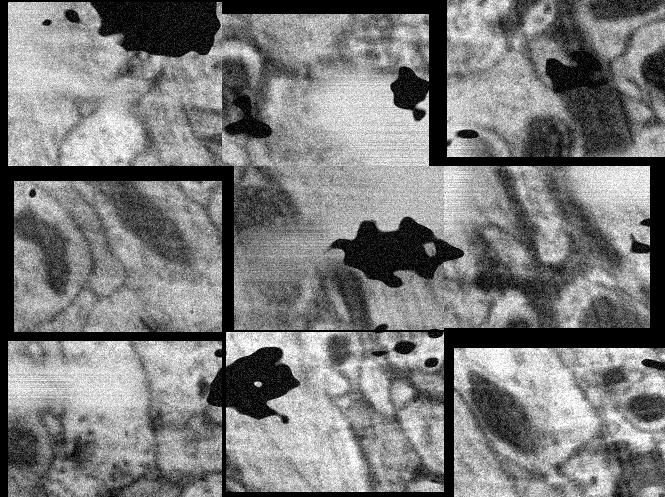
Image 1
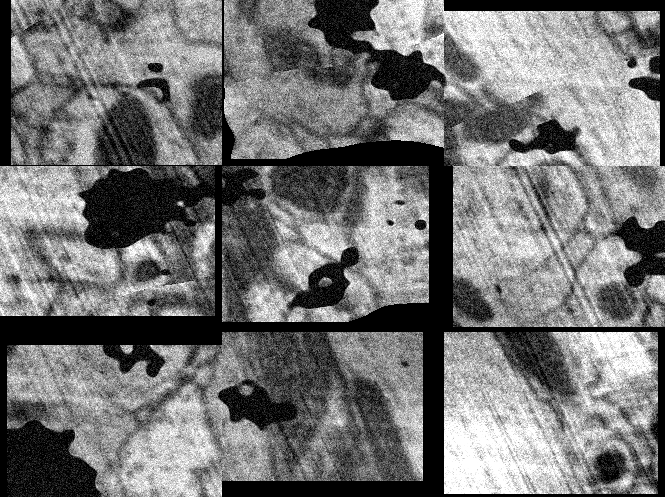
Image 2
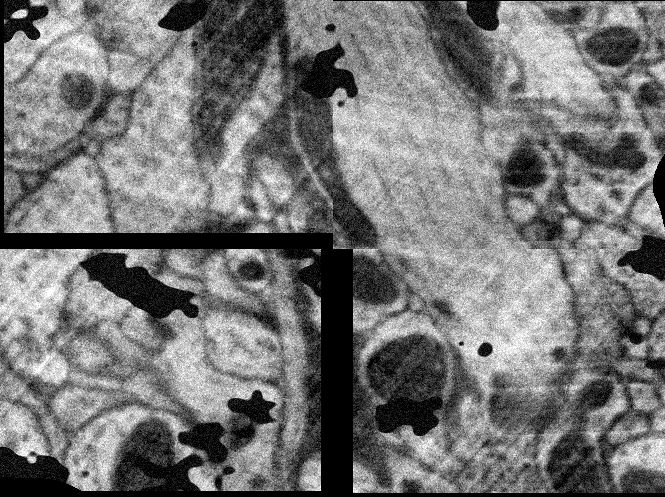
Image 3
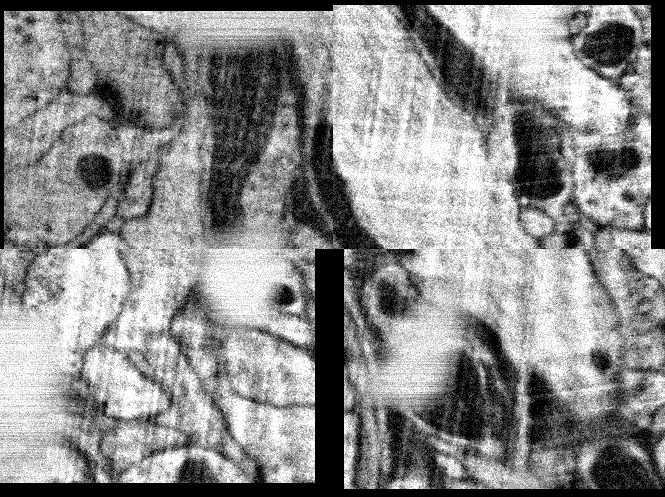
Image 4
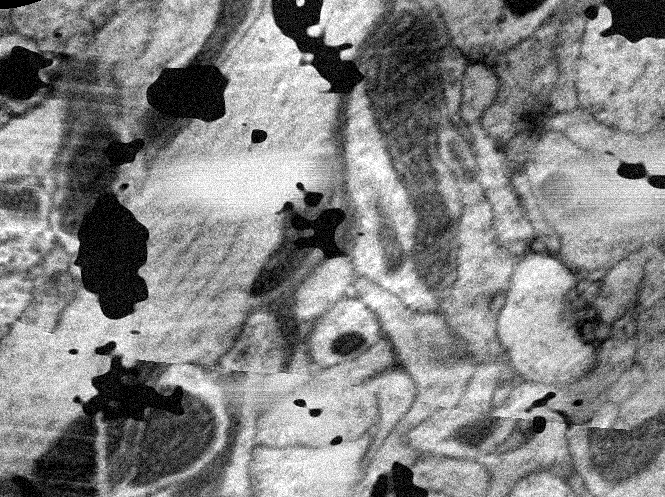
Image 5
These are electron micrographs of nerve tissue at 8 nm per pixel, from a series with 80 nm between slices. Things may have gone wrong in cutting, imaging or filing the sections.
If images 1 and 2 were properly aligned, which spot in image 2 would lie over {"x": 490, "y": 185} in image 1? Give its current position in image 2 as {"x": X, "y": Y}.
{"x": 318, "y": 463}

